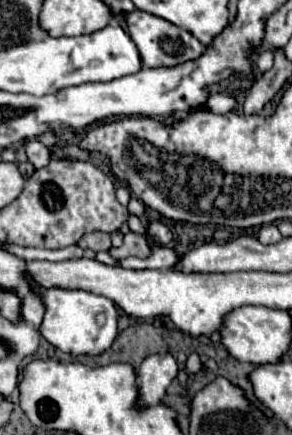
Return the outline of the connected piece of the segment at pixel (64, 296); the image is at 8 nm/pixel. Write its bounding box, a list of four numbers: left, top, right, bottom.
[24,274,118,356]

